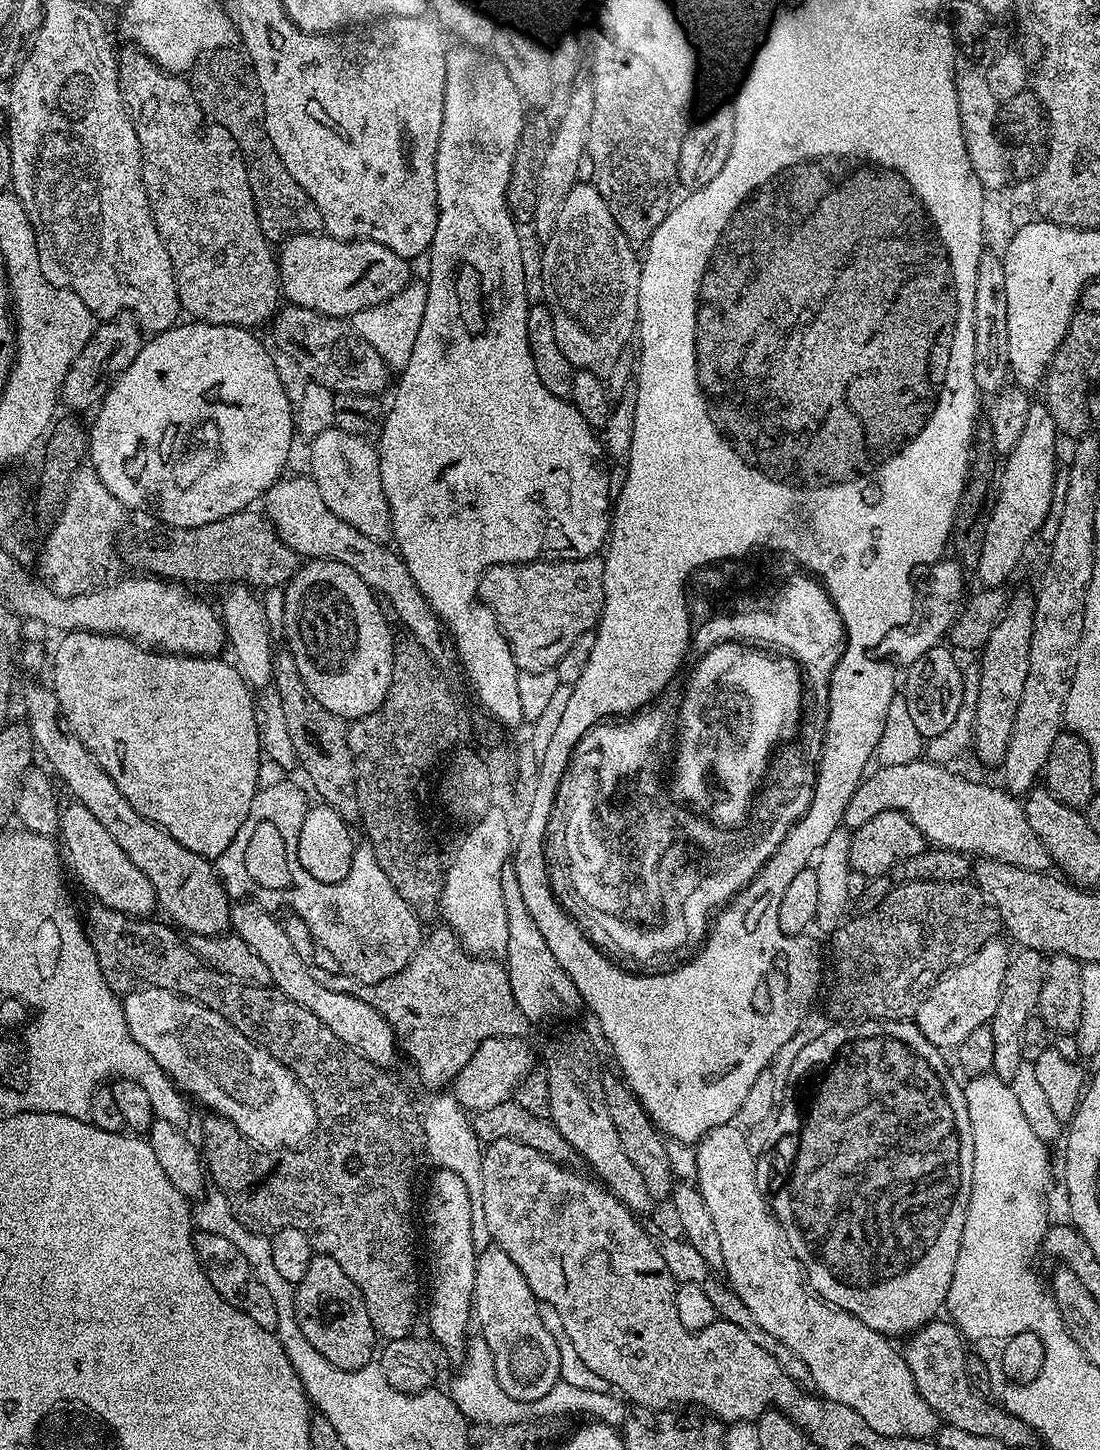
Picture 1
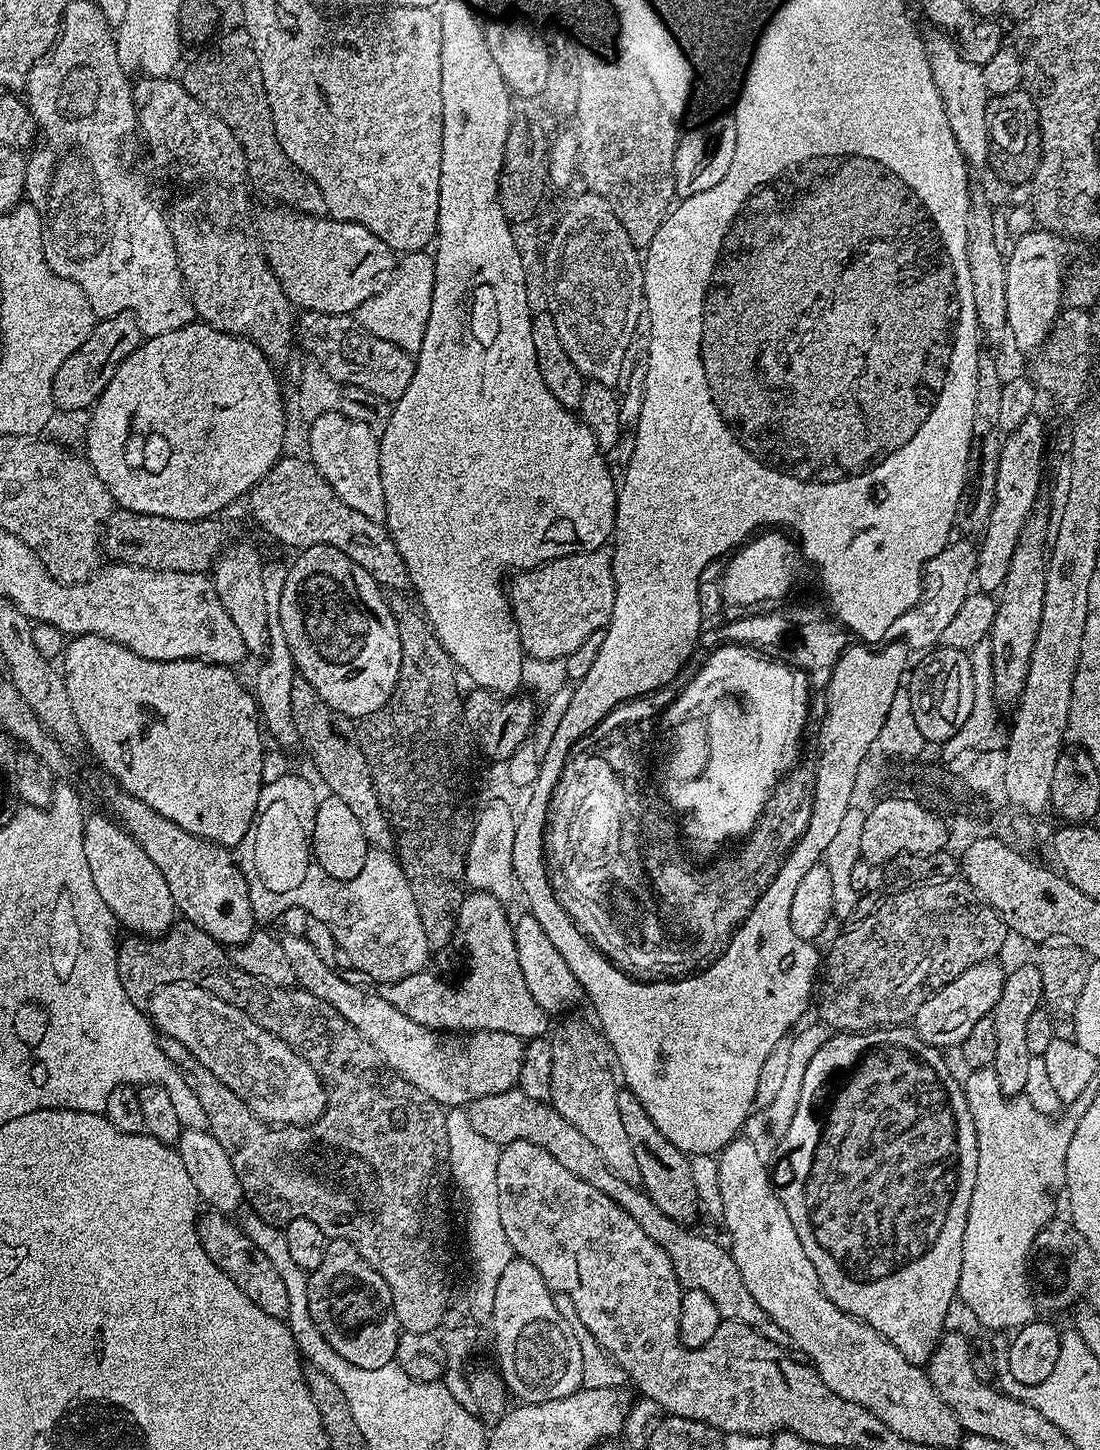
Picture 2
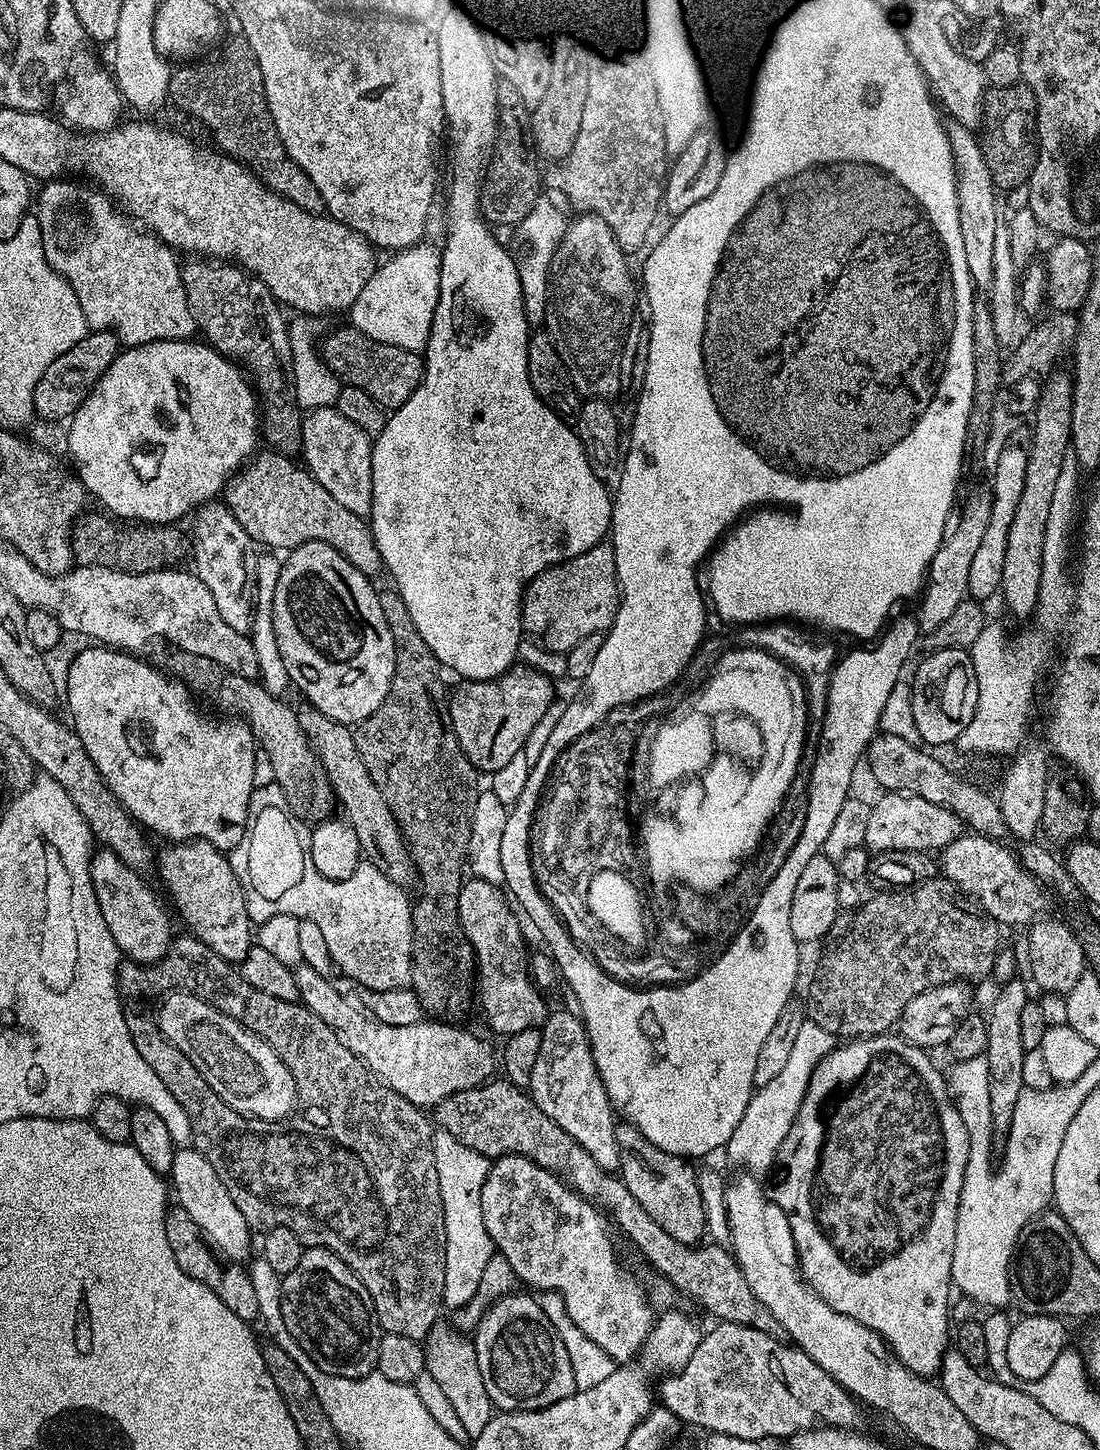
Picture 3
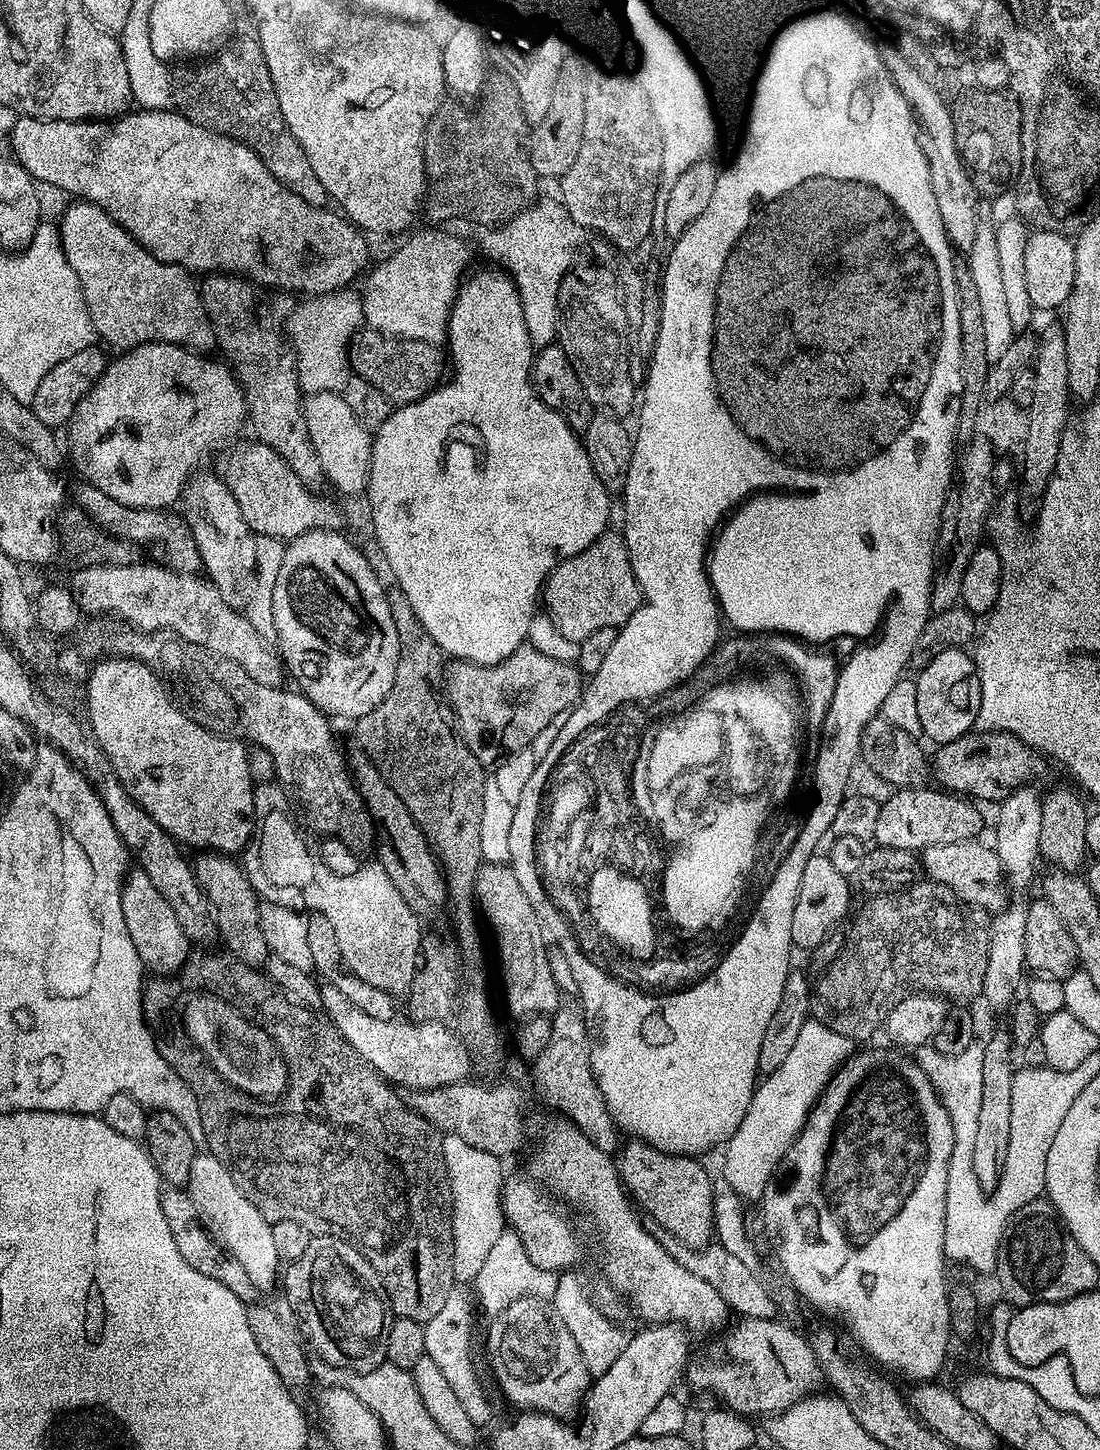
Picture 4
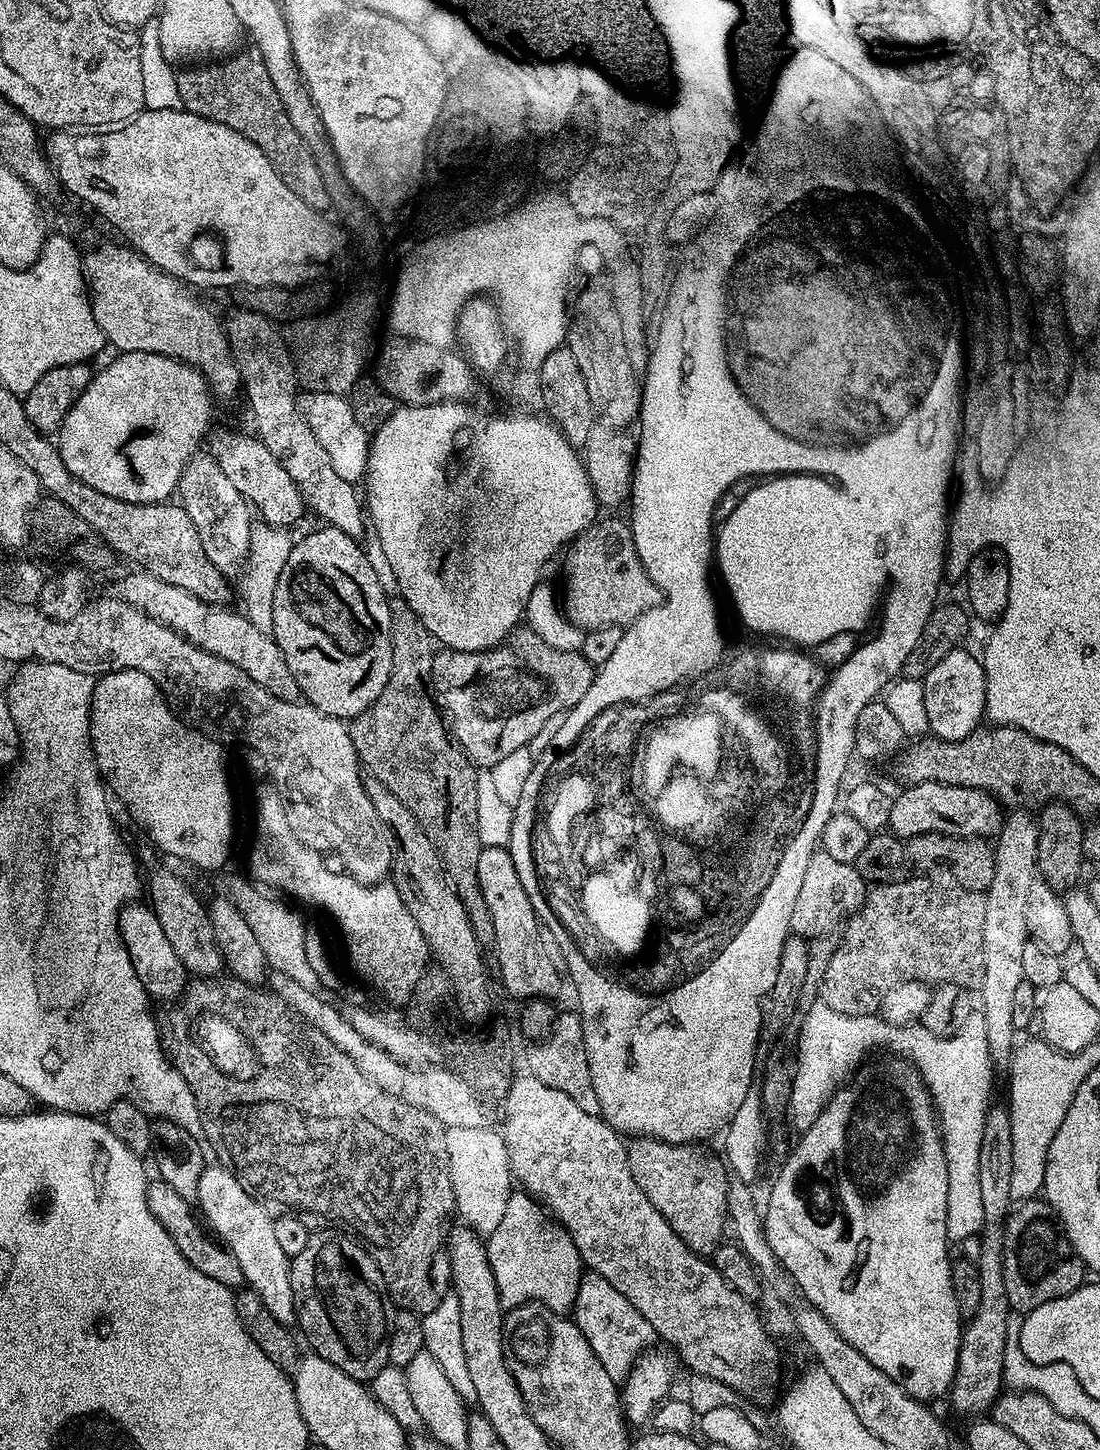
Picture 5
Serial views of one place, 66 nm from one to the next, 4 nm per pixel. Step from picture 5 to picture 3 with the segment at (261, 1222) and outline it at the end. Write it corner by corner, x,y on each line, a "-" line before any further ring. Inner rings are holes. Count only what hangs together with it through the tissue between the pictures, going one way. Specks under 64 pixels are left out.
192,1146
181,1147
176,1157
172,1159
170,1175
175,1199
176,1196
180,1199
177,1200
179,1207
184,1208
190,1214
190,1218
194,1218
194,1222
200,1227
201,1232
206,1234
209,1241
217,1245
220,1243
228,1252
244,1252
248,1248
249,1222
235,1204
230,1190
209,1157
203,1151
195,1152
194,1149

